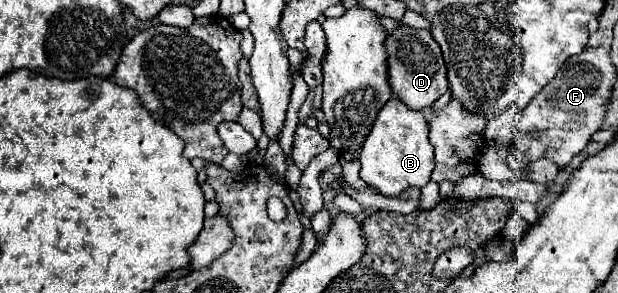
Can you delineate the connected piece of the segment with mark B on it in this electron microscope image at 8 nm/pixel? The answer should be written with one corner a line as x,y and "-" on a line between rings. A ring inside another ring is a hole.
391,98
379,112
365,144
361,146
361,180
371,186
377,194
395,198
407,188
423,188
431,180
431,172
435,168
433,146
427,138
429,128
425,114
419,110
411,110
401,100

